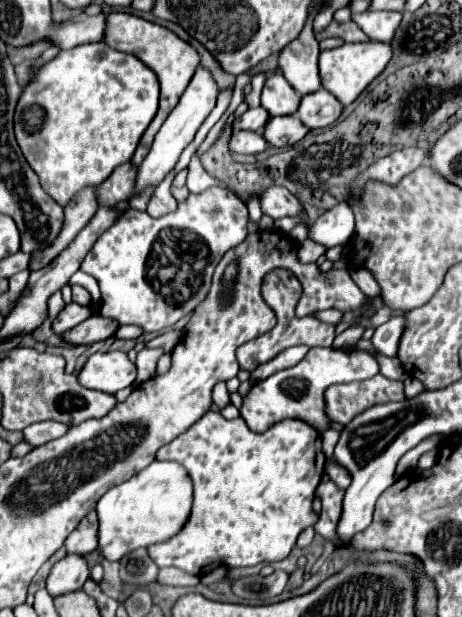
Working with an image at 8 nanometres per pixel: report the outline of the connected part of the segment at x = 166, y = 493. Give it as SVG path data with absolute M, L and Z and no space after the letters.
M154 459L128 481L112 487L98 501L98 547L108 561L120 561L128 551L150 547L174 537L188 521L192 509L192 479L176 461Z

